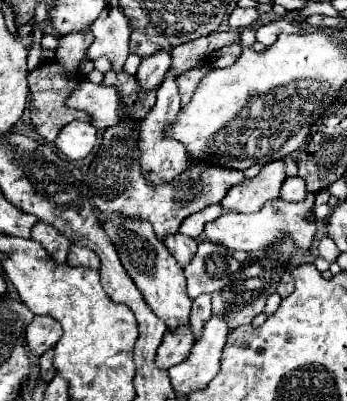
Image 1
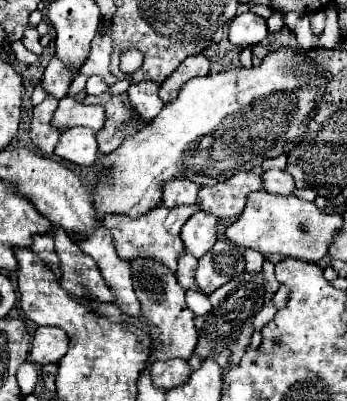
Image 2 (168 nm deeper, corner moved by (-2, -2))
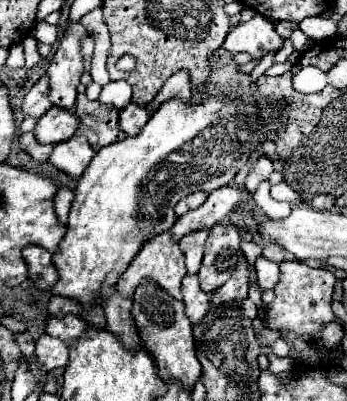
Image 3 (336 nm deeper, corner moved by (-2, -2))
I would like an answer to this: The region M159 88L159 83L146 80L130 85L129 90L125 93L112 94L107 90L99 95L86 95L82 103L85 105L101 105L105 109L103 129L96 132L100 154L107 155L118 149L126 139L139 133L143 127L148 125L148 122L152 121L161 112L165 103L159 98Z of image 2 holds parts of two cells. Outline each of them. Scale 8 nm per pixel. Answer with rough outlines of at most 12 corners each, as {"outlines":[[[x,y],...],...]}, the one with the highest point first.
{"outlines":[[[146,80],[127,90],[134,112],[152,121],[165,106],[159,83]],[[127,92],[86,95],[101,105],[98,152],[109,154],[148,122],[134,112]]]}

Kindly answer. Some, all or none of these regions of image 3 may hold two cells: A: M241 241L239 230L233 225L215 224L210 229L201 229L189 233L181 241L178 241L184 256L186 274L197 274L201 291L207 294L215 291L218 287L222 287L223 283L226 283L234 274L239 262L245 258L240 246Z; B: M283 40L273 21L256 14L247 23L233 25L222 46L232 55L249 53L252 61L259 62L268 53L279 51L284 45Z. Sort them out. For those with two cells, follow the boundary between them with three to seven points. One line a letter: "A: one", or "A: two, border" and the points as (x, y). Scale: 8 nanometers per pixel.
A: two, border (210, 229), (204, 241), (203, 255), (197, 274)
B: one

